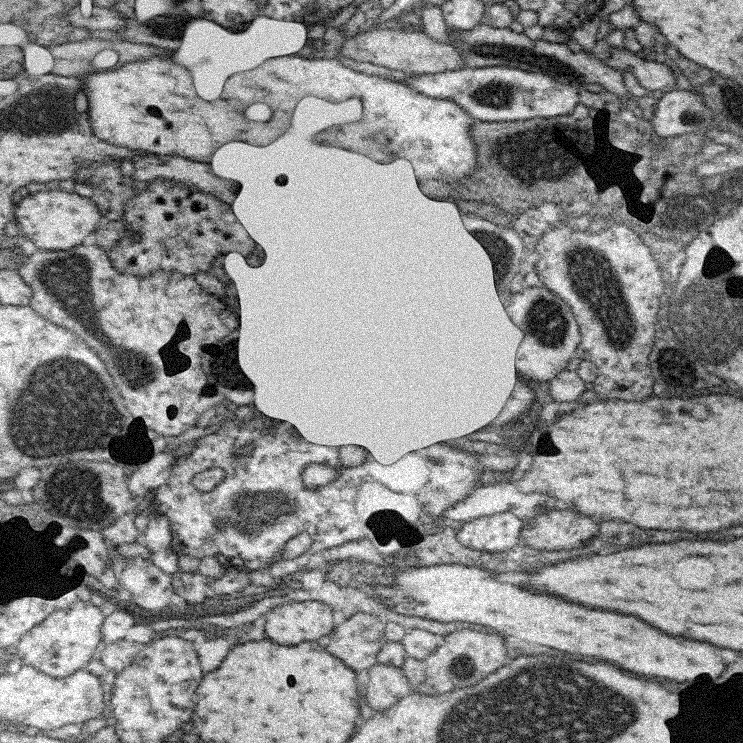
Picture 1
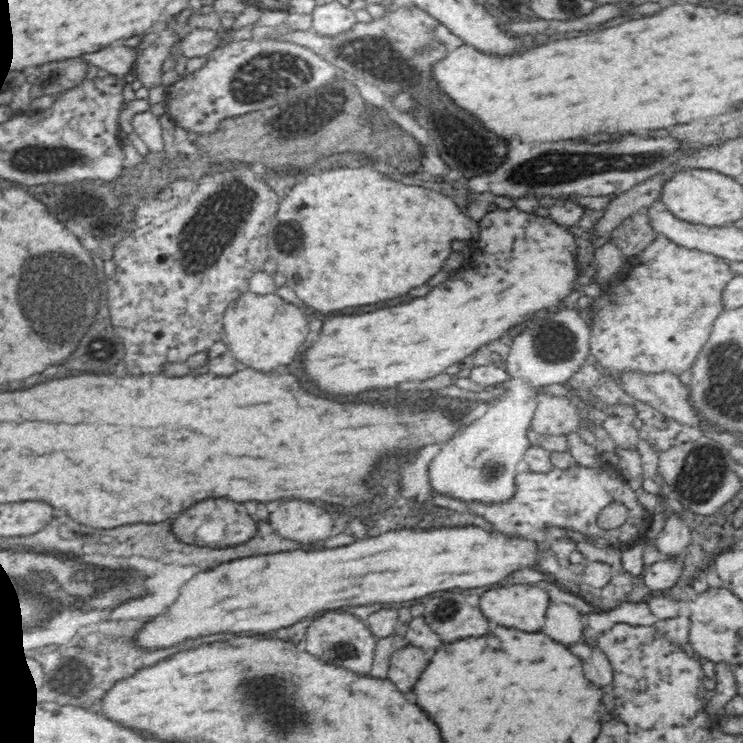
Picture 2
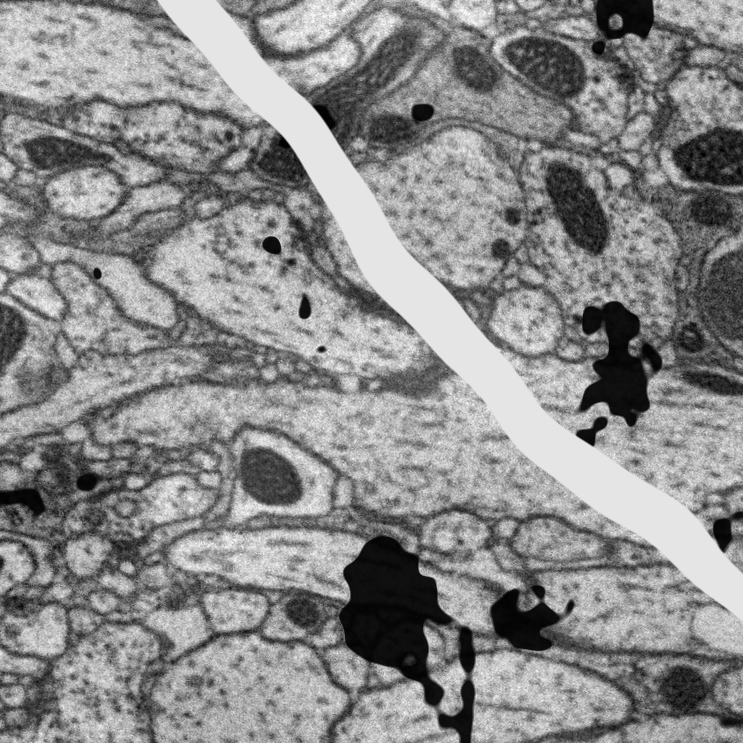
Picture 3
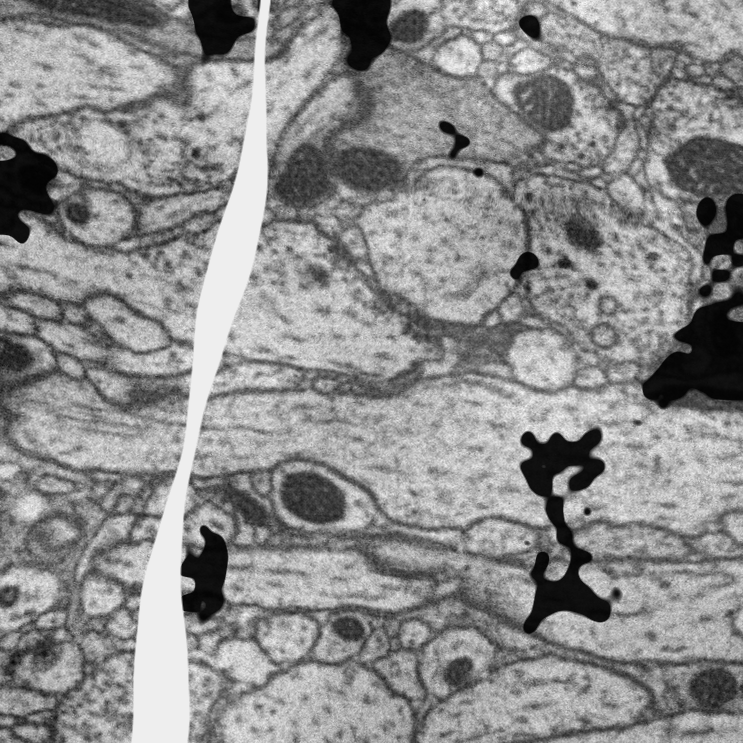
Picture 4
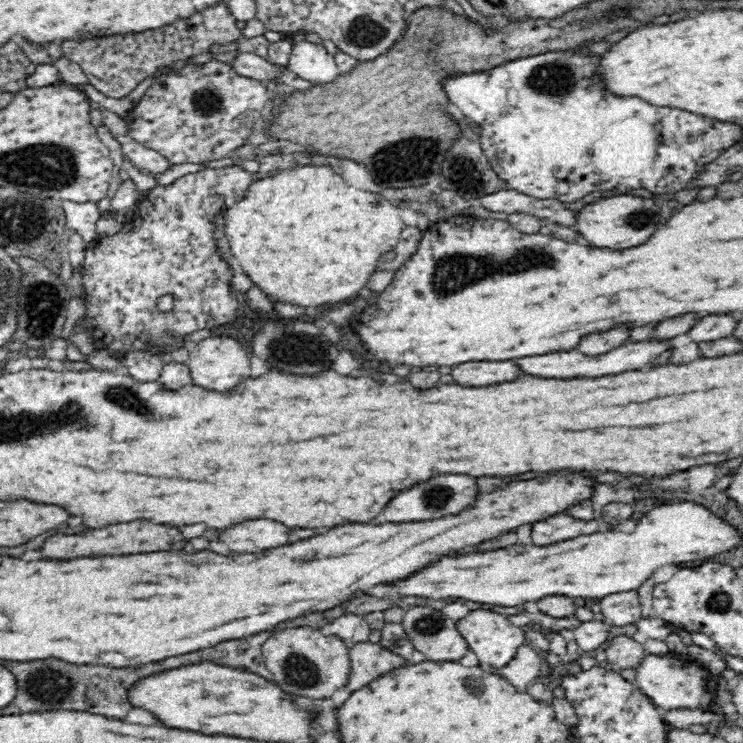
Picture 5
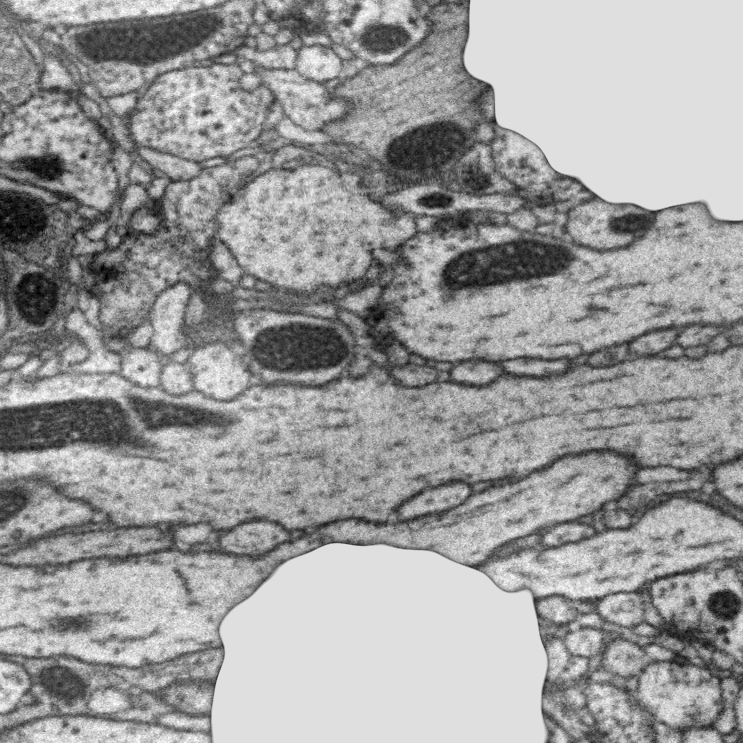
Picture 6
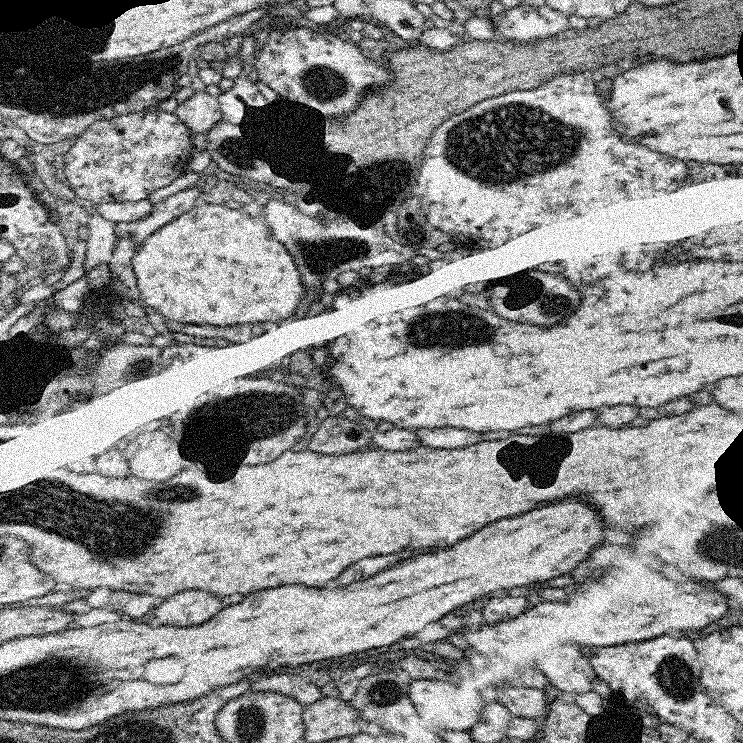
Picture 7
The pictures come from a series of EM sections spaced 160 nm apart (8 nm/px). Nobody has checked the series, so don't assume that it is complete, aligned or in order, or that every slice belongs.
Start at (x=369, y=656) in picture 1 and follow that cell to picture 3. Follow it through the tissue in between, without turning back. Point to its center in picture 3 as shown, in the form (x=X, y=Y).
(x=290, y=618)

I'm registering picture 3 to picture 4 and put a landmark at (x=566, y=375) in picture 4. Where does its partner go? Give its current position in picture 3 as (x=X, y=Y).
(x=549, y=345)

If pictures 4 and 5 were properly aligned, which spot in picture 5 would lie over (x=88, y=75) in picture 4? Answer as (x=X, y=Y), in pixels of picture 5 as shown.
(x=631, y=78)

